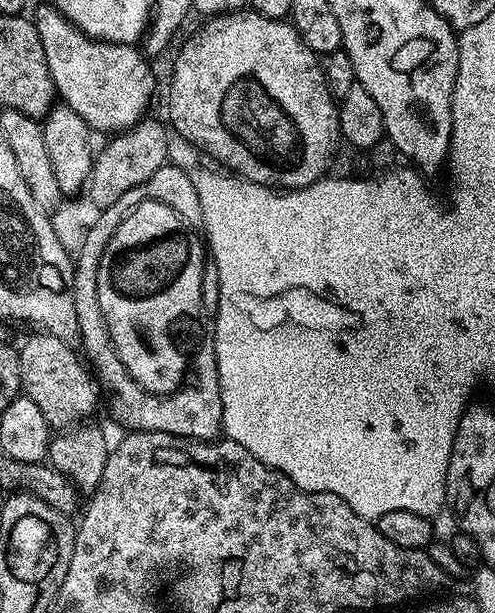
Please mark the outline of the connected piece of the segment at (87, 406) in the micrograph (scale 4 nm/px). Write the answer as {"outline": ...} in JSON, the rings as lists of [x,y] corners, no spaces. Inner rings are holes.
{"outline":[[[42,331],[36,332],[34,335],[36,337],[31,337],[24,345],[20,344],[18,346],[19,383],[22,396],[33,399],[33,403],[37,403],[37,408],[41,410],[41,415],[45,415],[47,424],[51,426],[52,430],[70,429],[71,426],[80,424],[84,419],[90,418],[87,416],[95,409],[96,384],[93,382],[88,366],[84,364],[80,354],[72,346]]]}

